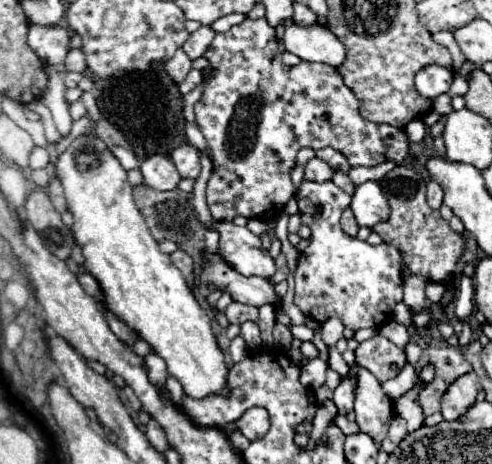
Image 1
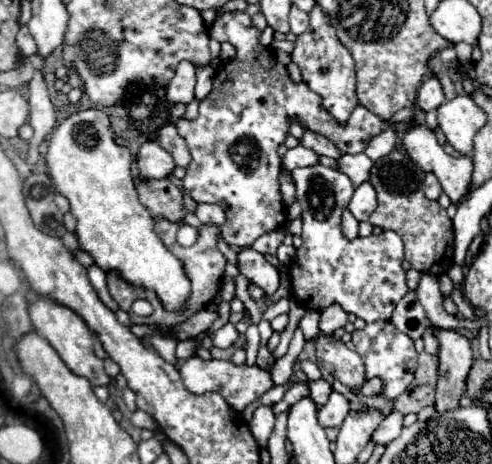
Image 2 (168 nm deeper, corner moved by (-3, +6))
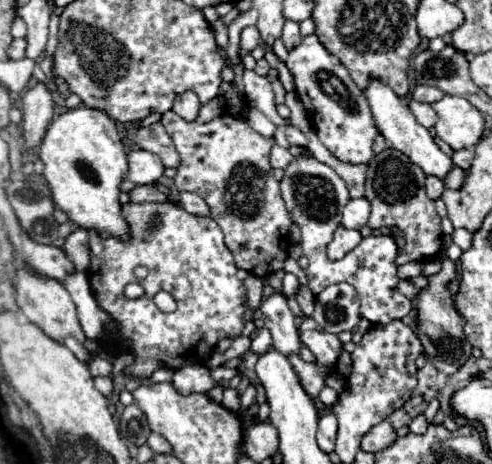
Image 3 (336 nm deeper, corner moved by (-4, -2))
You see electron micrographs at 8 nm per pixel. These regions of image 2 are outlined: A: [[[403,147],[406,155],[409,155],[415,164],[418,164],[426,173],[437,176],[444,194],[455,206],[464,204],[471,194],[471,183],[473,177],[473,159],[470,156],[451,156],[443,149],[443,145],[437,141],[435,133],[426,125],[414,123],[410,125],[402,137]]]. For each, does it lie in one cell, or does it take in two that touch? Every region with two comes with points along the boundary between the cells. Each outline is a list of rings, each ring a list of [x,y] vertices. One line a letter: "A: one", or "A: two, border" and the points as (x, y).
A: one

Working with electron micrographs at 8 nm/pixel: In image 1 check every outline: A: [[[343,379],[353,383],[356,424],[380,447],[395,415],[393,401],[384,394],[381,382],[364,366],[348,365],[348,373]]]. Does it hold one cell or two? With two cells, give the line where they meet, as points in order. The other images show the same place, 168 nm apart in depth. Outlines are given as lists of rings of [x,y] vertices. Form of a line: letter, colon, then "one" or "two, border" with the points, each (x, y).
A: one

